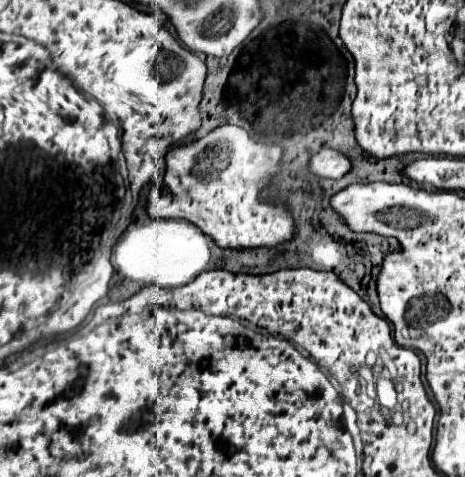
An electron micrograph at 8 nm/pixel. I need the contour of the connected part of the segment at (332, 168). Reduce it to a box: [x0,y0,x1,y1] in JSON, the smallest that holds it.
[309,149,353,179]

